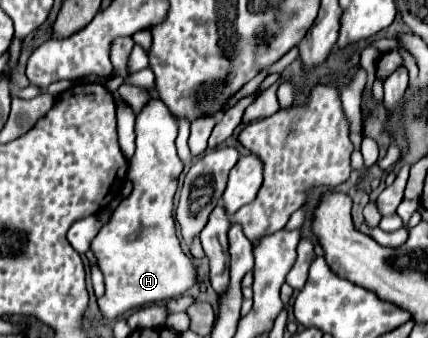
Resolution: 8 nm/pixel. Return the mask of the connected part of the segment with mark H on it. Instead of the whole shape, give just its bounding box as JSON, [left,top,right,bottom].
[91,98,195,320]

